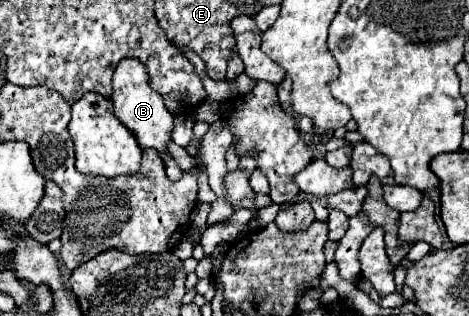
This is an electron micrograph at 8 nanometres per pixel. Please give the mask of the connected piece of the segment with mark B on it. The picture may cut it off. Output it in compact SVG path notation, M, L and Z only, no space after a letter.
M122 60L112 76L112 102L114 102L114 114L116 118L122 120L122 124L132 130L132 134L136 136L138 144L142 148L154 148L158 152L166 150L166 142L170 140L170 132L172 132L172 120L174 116L168 112L168 108L164 106L164 100L158 92L152 90L152 86L148 86L148 74L144 64L140 64L138 60Z

